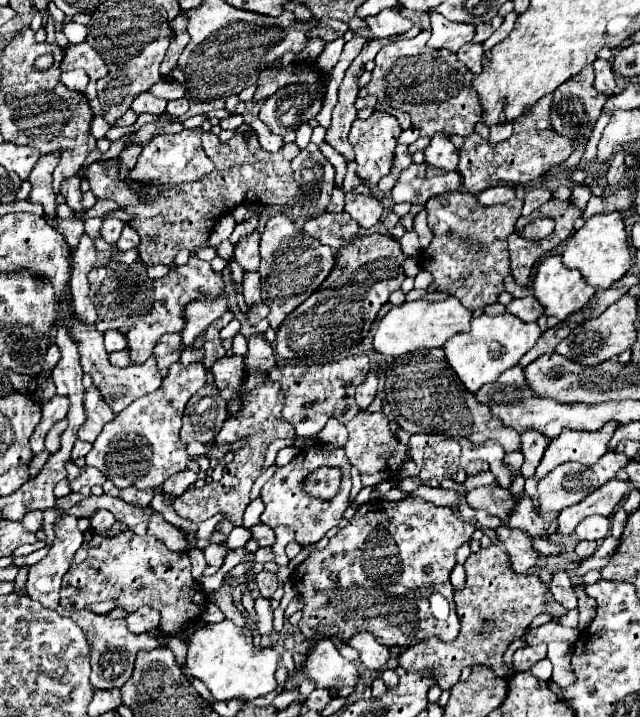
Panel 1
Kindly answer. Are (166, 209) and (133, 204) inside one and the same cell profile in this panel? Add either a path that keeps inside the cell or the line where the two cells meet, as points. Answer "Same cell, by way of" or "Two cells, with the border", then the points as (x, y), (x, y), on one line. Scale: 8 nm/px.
Same cell, by way of (149, 213)

